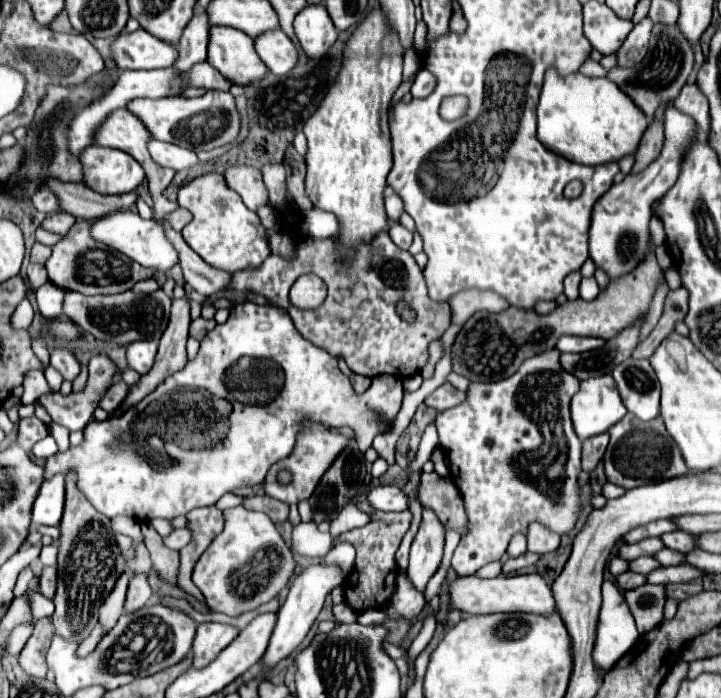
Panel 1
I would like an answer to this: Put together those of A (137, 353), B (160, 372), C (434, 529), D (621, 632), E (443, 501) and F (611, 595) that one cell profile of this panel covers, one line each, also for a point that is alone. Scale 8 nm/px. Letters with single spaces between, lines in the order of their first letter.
A
B
C
D F
E

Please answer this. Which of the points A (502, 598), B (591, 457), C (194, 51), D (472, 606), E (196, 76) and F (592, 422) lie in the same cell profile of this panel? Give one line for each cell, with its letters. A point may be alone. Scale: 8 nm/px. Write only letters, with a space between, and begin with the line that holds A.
A D
B
C
E
F

